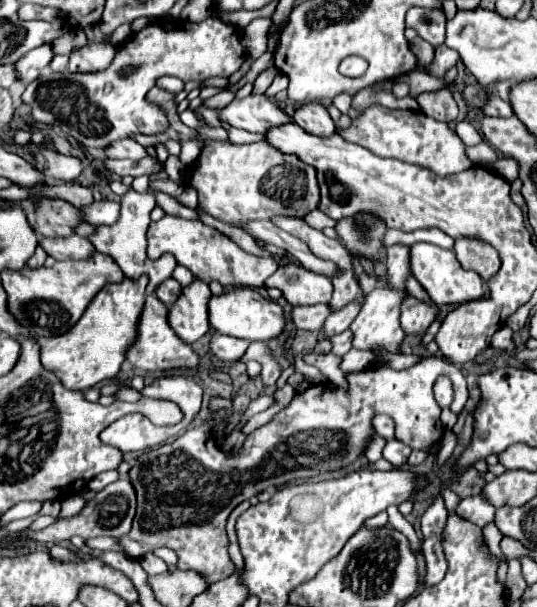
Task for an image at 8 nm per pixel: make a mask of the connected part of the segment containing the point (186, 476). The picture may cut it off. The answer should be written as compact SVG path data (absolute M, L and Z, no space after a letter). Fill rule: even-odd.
M430 355L404 371L378 365L358 373L346 373L348 389L331 389L318 384L308 387L304 393L296 393L286 409L248 435L242 451L234 457L228 457L220 449L210 423L188 429L174 443L140 453L128 473L136 491L138 511L128 537L120 539L124 553L132 559L140 559L144 553L166 545L176 551L178 569L196 571L208 583L230 577L234 565L228 557L224 527L232 509L264 489L282 487L292 479L310 479L354 465L366 453L366 437L374 433L374 415L392 417L396 439L410 449L426 451L440 443L444 435L440 423L442 409L434 399L432 387L442 373L452 377L452 411L460 413L468 399L462 371L444 357ZM326 429L345 435L326 435Z

